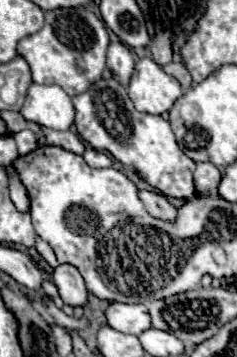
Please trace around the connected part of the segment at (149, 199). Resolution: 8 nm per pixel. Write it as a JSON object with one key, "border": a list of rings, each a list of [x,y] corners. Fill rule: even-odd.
{"border":[[[138,189],[138,197],[150,215],[164,219],[164,221],[172,221],[176,217],[176,207],[166,199],[166,195],[162,195],[158,191]]]}

